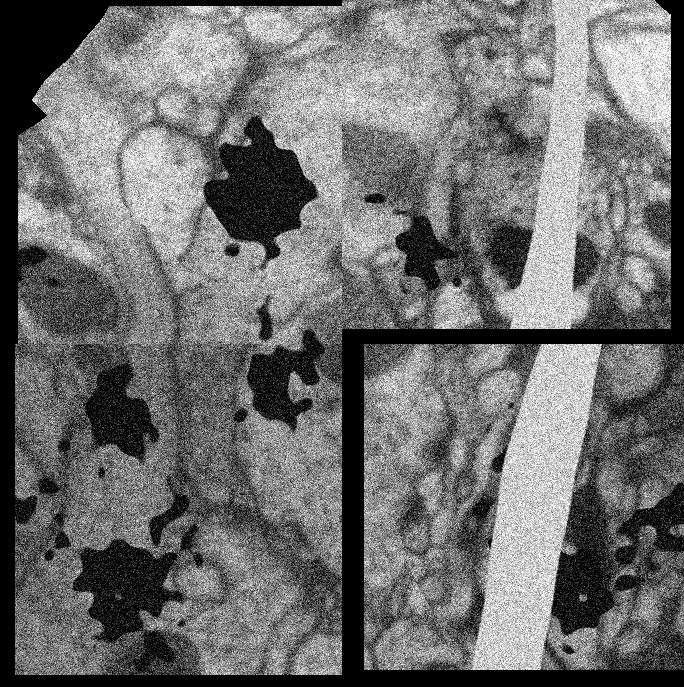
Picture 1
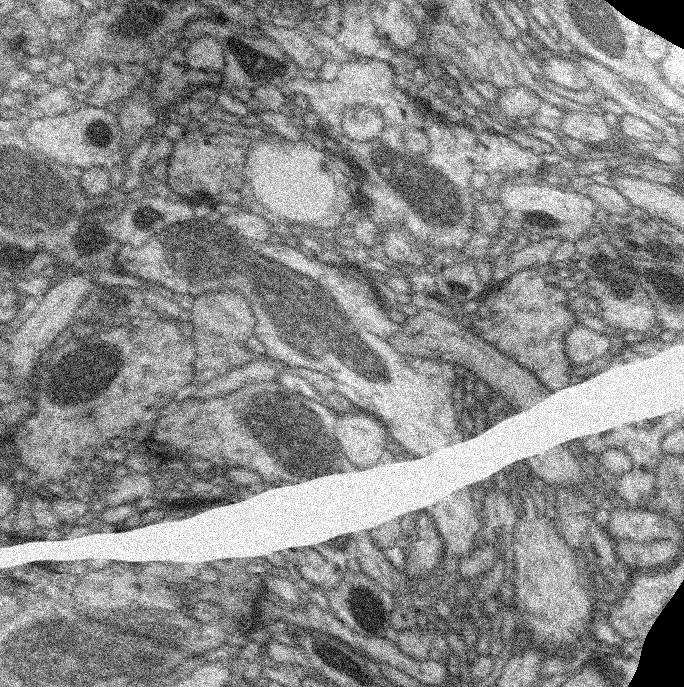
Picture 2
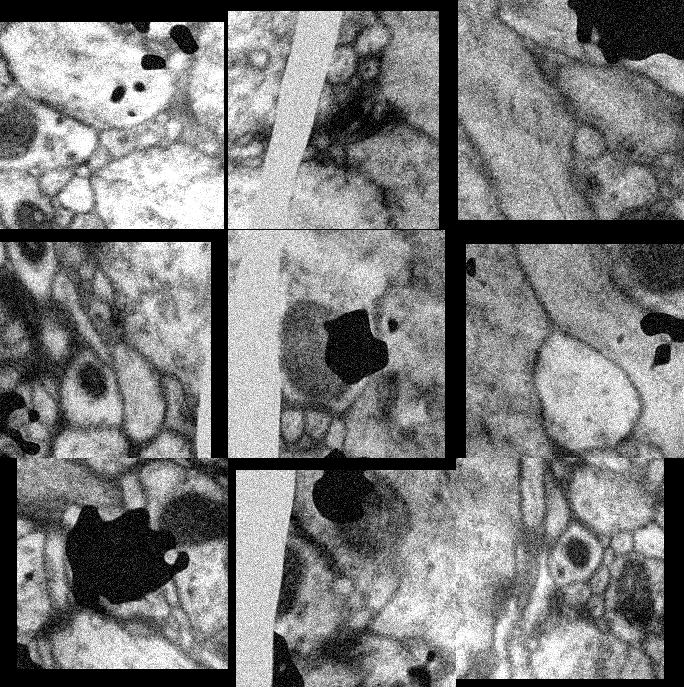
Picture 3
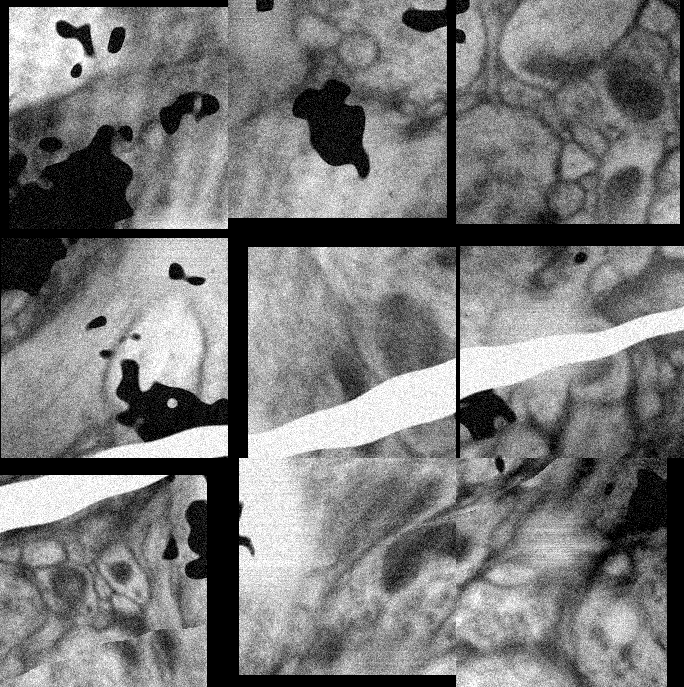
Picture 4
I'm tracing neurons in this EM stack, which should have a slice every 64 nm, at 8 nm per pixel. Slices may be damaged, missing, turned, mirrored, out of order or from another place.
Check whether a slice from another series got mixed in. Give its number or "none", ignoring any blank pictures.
2

